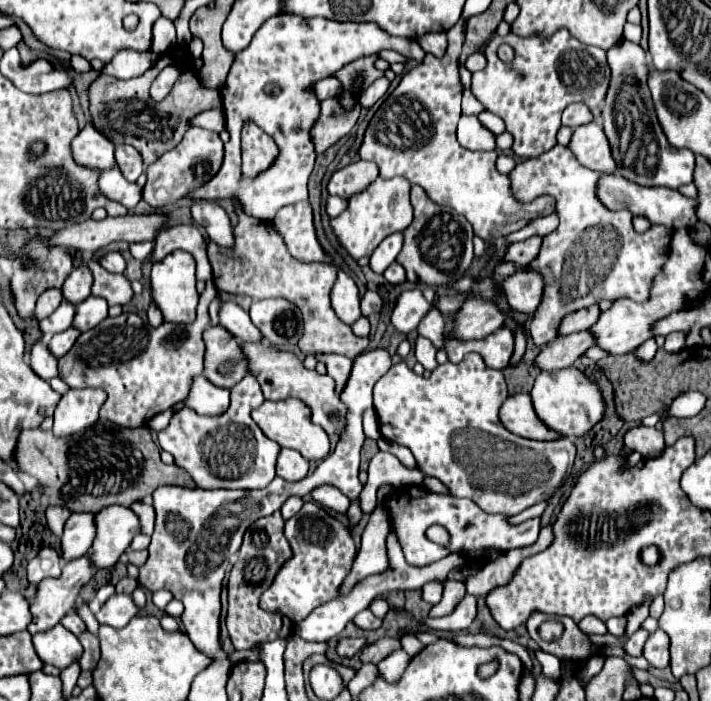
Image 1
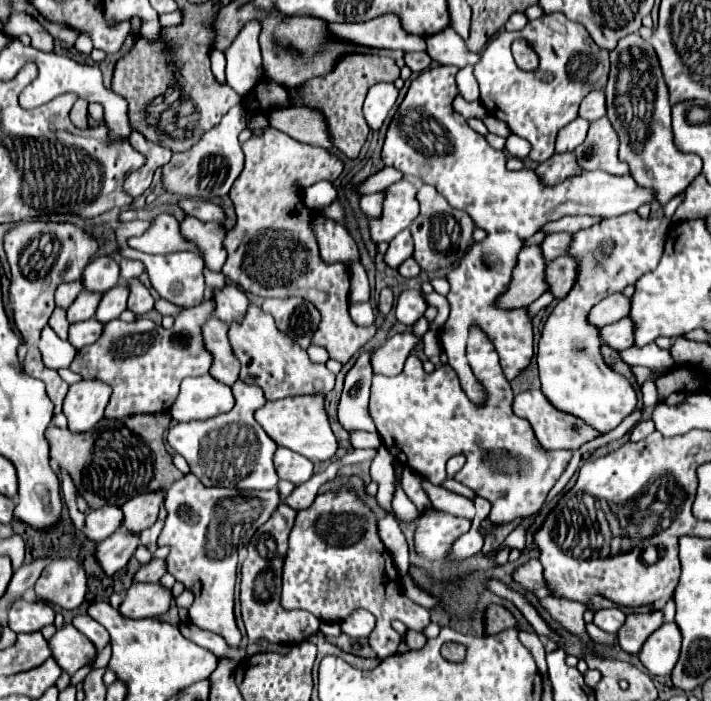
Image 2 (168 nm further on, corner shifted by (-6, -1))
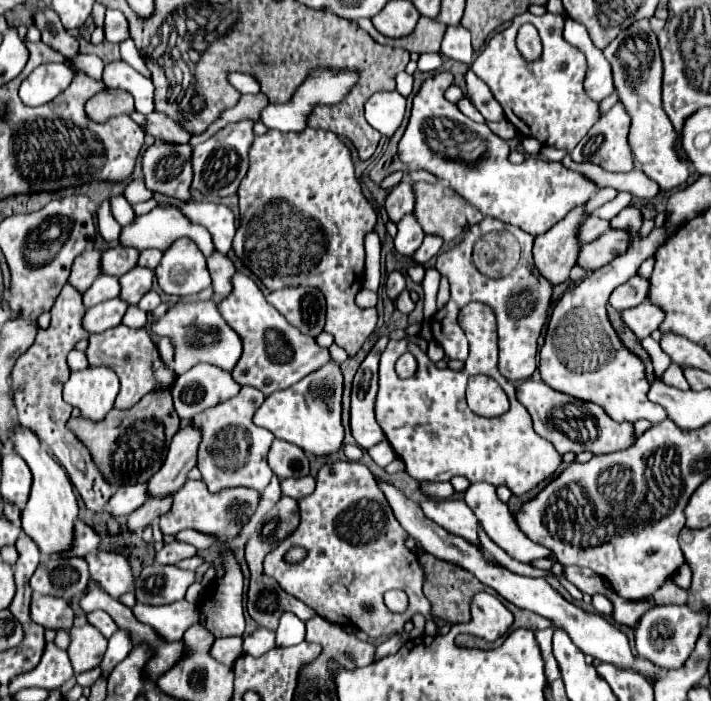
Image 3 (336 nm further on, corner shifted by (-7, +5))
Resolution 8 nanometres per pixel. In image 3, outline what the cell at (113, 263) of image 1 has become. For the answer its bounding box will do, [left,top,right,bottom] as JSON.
[137,250,161,270]

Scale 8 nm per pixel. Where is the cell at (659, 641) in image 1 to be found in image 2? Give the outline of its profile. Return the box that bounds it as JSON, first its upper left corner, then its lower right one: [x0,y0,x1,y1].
[638,622,682,676]

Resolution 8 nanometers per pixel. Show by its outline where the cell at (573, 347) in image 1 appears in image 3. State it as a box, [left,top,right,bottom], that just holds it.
[621,302,665,340]

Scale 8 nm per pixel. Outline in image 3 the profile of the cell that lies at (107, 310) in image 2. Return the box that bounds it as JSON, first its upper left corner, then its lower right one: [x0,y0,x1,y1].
[119,266,155,304]

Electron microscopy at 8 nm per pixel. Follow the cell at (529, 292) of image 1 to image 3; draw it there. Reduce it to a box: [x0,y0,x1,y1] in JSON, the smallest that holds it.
[577,230,627,272]

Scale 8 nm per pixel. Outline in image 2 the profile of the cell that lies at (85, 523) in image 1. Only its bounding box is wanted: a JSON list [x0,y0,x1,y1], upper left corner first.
[86,506,124,542]

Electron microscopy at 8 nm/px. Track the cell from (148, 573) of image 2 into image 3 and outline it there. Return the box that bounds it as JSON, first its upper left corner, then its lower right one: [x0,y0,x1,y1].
[155,542,195,564]

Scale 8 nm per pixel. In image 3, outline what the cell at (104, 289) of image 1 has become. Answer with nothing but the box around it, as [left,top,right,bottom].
[137,292,161,312]

